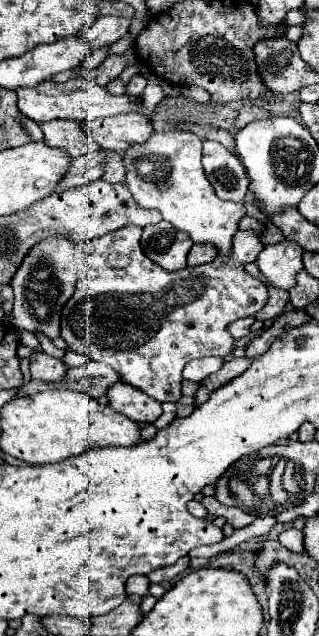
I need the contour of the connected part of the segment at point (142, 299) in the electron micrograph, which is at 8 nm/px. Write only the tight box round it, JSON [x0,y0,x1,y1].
[61,226,269,402]

